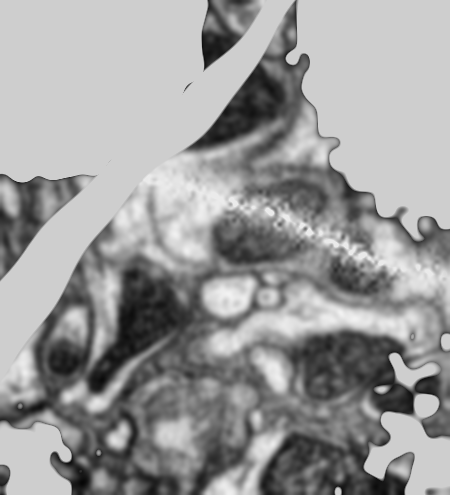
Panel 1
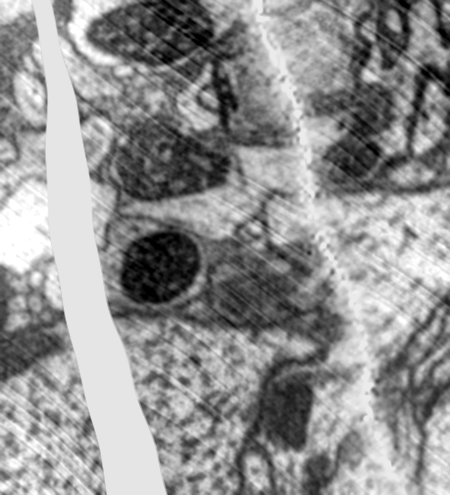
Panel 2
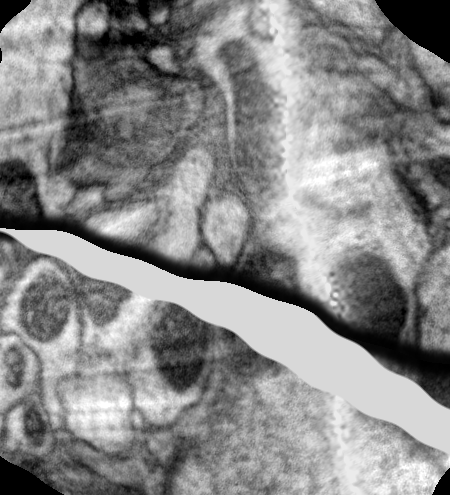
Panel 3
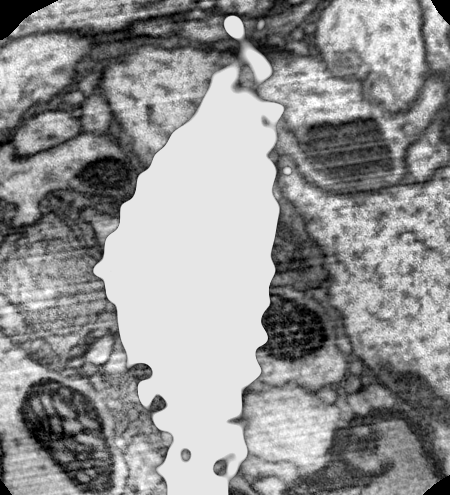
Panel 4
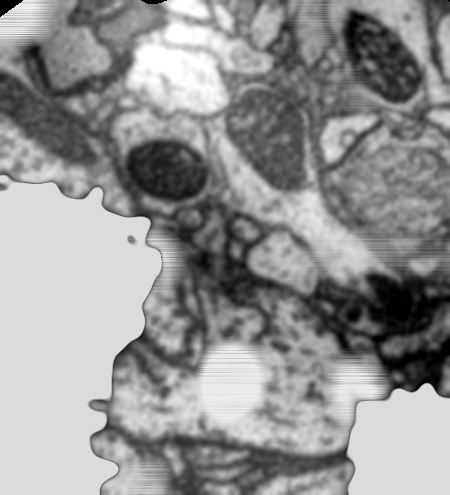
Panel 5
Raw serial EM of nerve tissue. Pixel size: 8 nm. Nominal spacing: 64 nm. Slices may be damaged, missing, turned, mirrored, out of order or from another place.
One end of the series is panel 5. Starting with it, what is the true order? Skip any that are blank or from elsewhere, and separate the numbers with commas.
5, 2, 4, 3, 1

